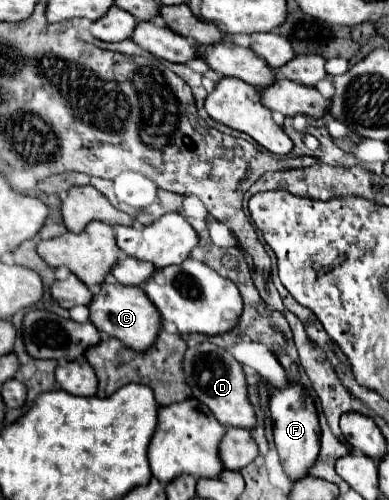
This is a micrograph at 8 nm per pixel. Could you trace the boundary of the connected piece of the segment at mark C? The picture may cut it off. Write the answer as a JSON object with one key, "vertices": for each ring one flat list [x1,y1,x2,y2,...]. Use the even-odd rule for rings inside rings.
{"vertices":[[104,283,102,291,94,295,88,309,90,309,90,321,98,327,98,331,122,341,126,347,138,353,148,351,156,343,158,333,162,331,162,315,154,307,154,303,146,299,146,293,140,287]]}

